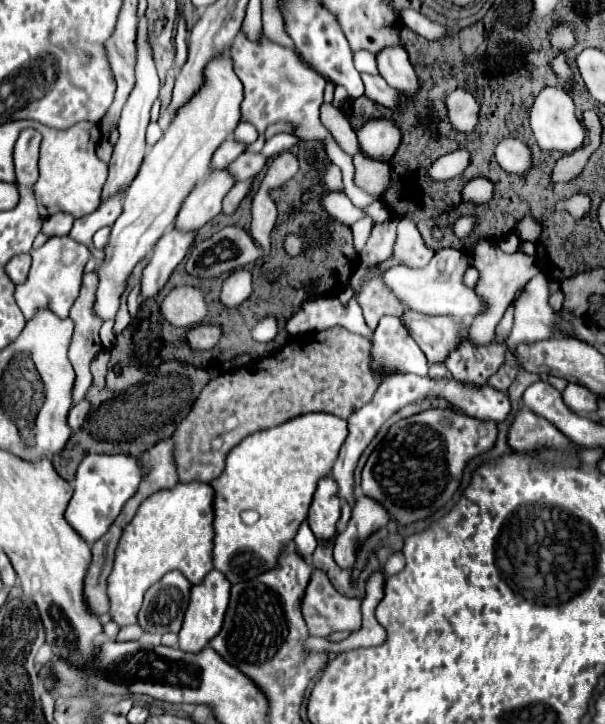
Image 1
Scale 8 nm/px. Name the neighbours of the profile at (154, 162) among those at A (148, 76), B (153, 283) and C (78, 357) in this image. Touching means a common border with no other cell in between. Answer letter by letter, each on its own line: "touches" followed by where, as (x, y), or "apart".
A: touches (138, 169)
B: touches (158, 240)
C: touches (95, 298)

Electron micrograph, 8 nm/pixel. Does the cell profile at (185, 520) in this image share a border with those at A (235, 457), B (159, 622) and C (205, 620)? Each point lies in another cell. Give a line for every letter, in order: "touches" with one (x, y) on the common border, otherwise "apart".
A: touches (211, 524)
B: touches (157, 581)
C: touches (203, 577)

